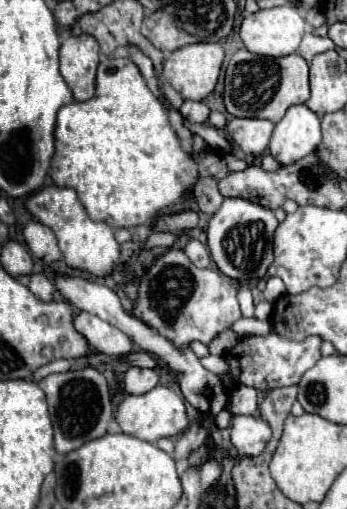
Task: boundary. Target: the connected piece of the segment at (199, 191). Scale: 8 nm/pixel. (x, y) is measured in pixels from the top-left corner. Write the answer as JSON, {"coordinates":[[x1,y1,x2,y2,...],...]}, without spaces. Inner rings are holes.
{"coordinates":[[200,177,198,183,194,185,194,197,198,201,198,207,202,213,216,213,224,201,224,197,220,195,216,181,212,177]]}

